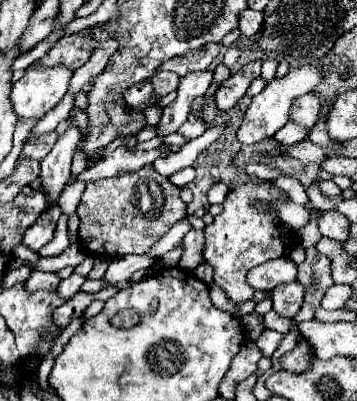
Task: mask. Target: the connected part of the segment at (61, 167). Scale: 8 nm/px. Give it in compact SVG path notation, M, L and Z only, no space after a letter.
M72 121L70 129L62 137L58 137L56 145L42 161L40 181L42 181L42 191L50 205L58 205L58 199L70 181L70 163L72 163L74 149L76 149L76 143L80 141L80 137L82 137L82 133L78 131L78 127Z

